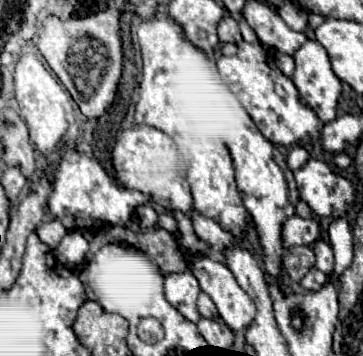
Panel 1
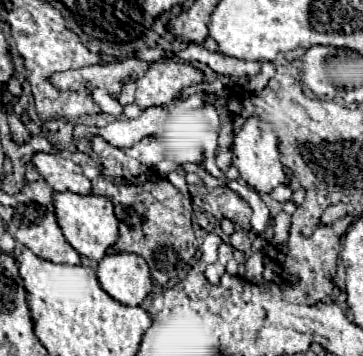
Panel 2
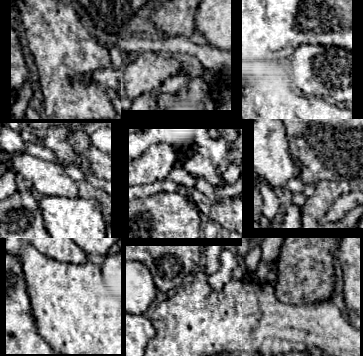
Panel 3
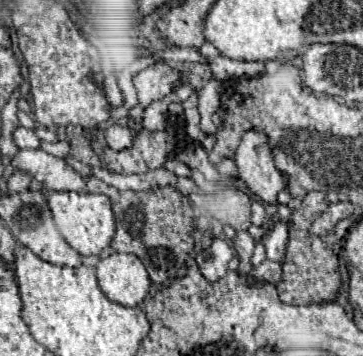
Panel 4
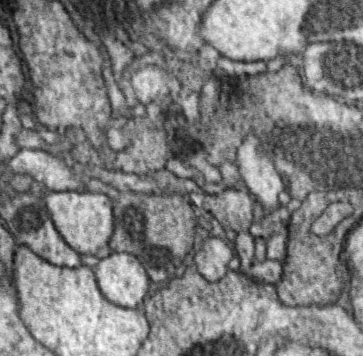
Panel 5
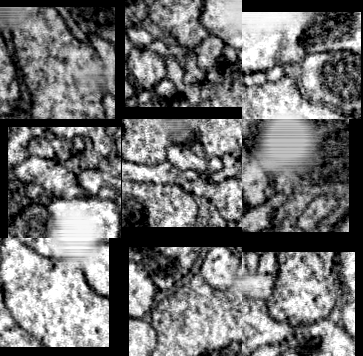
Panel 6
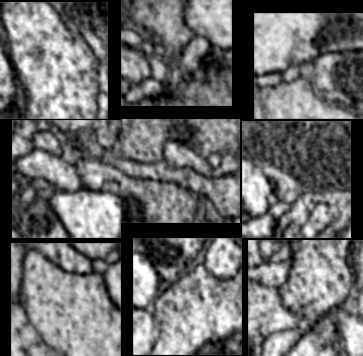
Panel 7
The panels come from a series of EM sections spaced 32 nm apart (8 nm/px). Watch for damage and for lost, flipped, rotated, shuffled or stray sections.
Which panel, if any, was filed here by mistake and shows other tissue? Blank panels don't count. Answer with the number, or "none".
1

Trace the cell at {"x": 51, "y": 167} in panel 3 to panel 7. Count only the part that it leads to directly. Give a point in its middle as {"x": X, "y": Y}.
{"x": 38, "y": 165}

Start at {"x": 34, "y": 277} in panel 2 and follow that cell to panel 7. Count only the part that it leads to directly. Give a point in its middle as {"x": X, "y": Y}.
{"x": 72, "y": 312}

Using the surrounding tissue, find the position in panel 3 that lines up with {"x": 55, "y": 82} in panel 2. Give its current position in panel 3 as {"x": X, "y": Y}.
{"x": 66, "y": 82}

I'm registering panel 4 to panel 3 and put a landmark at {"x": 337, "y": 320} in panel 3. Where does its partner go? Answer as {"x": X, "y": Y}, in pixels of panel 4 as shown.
{"x": 341, "y": 320}

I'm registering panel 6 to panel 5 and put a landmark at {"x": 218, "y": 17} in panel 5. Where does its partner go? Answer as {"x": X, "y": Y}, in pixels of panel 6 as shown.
{"x": 222, "y": 5}

